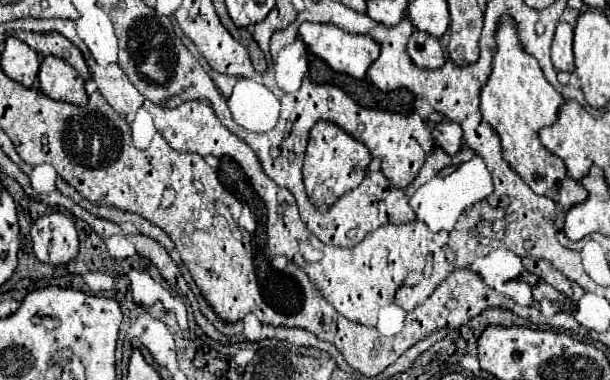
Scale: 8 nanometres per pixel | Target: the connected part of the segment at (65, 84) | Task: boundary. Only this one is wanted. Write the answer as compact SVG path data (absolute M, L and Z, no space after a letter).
M50 55L42 61L38 81L42 93L54 101L66 101L72 105L88 103L88 95L84 91L84 79L76 73L74 67L70 67L58 57Z

